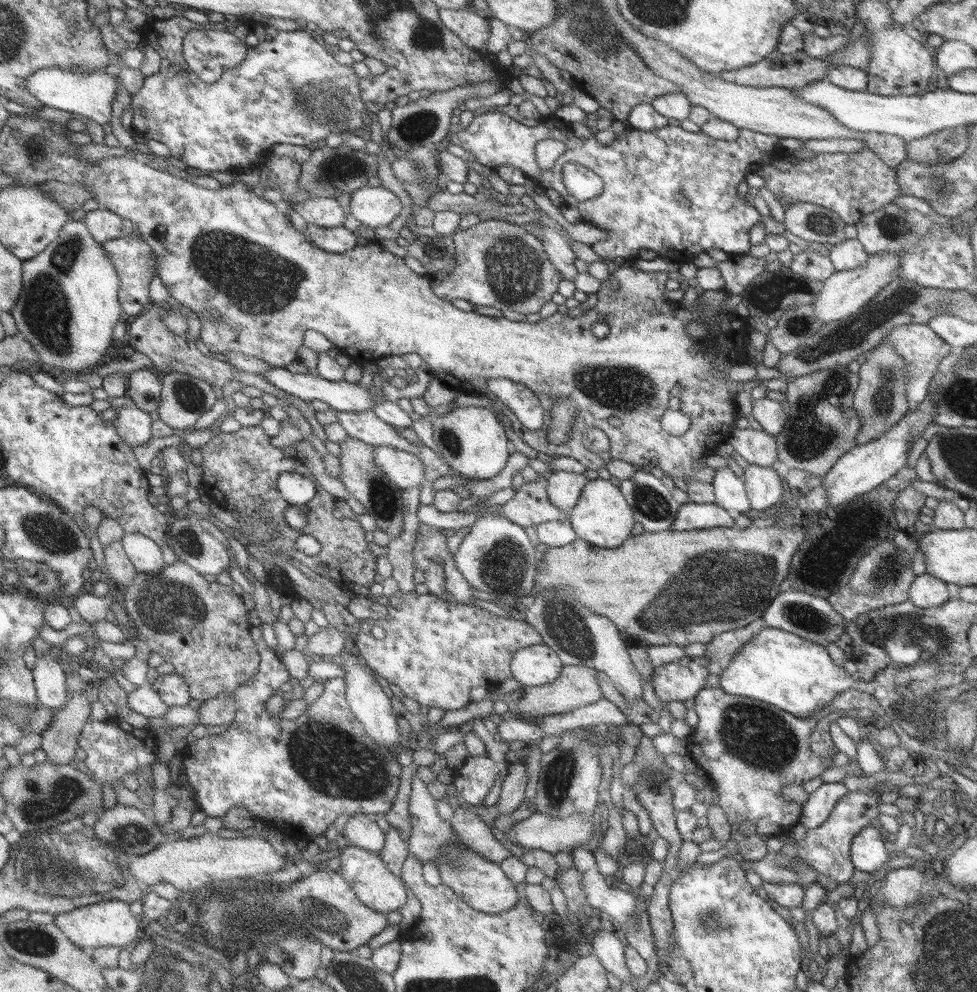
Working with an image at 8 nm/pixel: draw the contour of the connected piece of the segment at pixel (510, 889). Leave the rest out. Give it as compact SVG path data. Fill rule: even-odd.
M419 777L415 778L413 784L411 815L414 825L408 845L411 854L423 858L425 864L428 861L438 861L444 885L451 886L474 910L484 914L502 914L517 904L520 892L516 891L516 885L500 870L499 863L476 855L460 841L453 824L440 816L437 799L428 791L426 782Z

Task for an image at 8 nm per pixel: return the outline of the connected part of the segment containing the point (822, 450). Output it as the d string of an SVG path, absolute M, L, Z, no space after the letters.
M836 366L814 374L788 380L786 400L789 404L787 421L782 432L776 436L777 460L788 468L803 470L808 476L818 476L821 480L830 472L834 463L857 446L857 436L861 429L858 411L853 407L853 396L859 385L859 374L853 374L848 366Z

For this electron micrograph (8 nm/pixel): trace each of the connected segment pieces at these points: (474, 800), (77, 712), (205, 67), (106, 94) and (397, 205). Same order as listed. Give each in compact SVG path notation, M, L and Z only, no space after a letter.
M468 757L458 770L454 782L459 793L472 806L483 811L484 798L496 780L503 780L508 773L507 763L497 763L490 757Z
M77 692L72 696L71 702L53 716L51 725L43 732L43 749L48 754L48 760L61 765L69 765L74 761L78 761L76 754L78 754L78 748L81 747L79 740L85 724L92 716L92 710L94 710L94 706L90 702L88 694L86 692Z
M206 30L190 31L185 38L185 57L192 70L200 75L202 82L216 84L227 72L238 68L249 57L249 46L237 34L228 31Z
M52 67L31 75L26 88L45 106L69 112L74 116L82 115L108 129L114 118L114 100L118 96L118 81L121 82L118 75L107 74L104 71L76 74L68 69Z
M383 185L379 187L364 186L364 189L357 190L352 194L351 214L356 220L375 230L392 225L400 218L402 210L404 210L402 200L392 190L385 188Z

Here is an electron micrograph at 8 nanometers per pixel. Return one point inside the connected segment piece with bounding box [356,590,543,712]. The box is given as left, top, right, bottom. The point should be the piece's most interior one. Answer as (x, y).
(435, 650)

